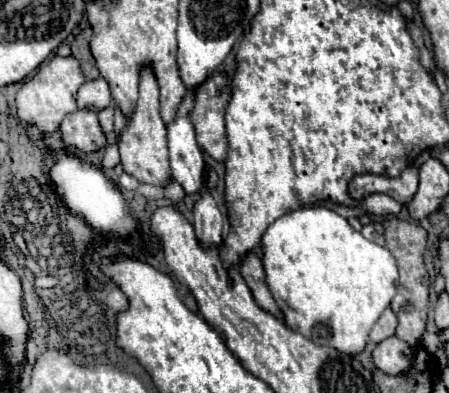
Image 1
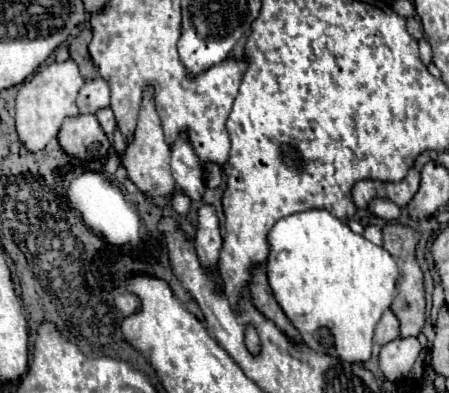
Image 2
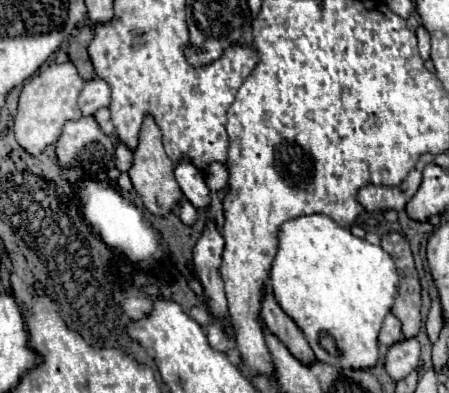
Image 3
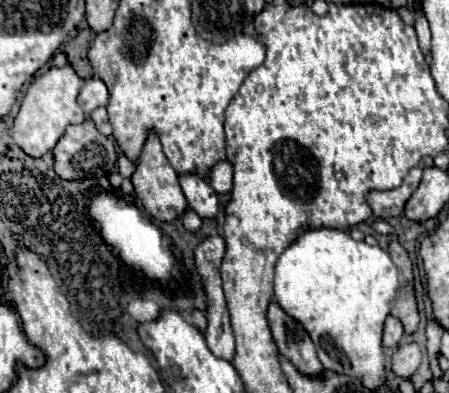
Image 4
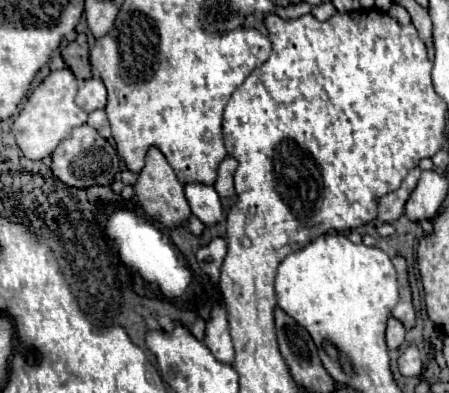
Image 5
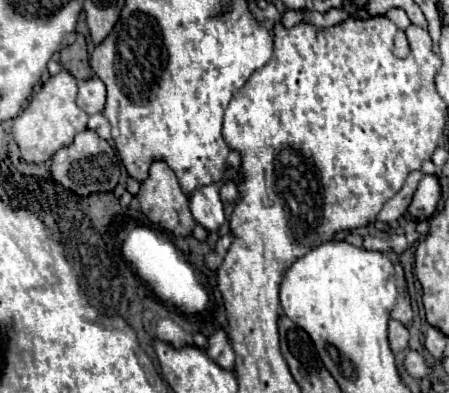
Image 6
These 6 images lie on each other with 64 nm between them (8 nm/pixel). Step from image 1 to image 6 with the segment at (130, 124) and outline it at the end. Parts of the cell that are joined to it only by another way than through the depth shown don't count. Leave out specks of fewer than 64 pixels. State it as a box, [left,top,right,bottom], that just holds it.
[136,160,196,236]

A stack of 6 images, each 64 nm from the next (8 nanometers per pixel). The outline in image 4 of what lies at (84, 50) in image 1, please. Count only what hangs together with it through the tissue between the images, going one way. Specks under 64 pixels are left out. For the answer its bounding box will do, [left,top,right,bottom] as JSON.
[64,30,92,78]

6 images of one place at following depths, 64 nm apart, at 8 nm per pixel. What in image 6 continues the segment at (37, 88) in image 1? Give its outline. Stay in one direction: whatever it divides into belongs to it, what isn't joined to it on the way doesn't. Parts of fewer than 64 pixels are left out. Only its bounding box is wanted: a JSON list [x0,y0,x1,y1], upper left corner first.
[12,70,88,164]

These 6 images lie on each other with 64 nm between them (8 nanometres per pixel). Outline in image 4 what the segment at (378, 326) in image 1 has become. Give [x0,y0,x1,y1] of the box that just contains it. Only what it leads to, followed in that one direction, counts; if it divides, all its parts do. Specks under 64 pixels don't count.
[382,316,404,348]

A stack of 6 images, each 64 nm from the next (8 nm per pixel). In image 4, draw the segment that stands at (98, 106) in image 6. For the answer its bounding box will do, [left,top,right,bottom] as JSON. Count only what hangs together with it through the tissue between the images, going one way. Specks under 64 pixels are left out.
[78,76,108,116]

